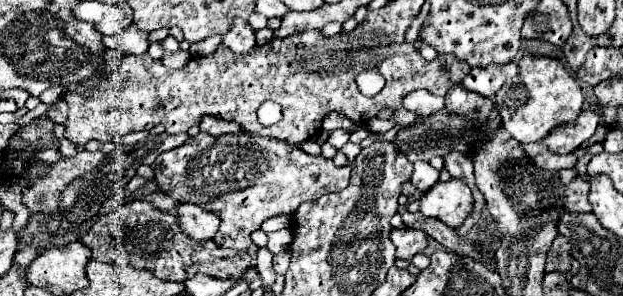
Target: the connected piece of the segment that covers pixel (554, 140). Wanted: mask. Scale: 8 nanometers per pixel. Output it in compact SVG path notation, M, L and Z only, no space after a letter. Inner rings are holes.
M585 110L575 122L553 128L551 134L541 140L541 144L547 146L553 154L569 154L593 136L597 124L599 116L591 110Z

